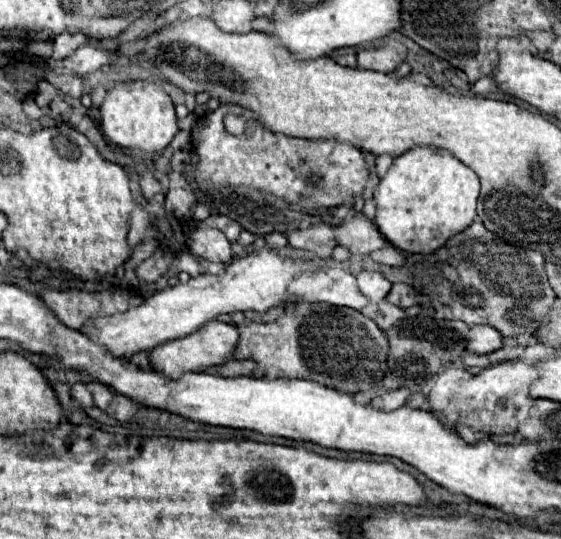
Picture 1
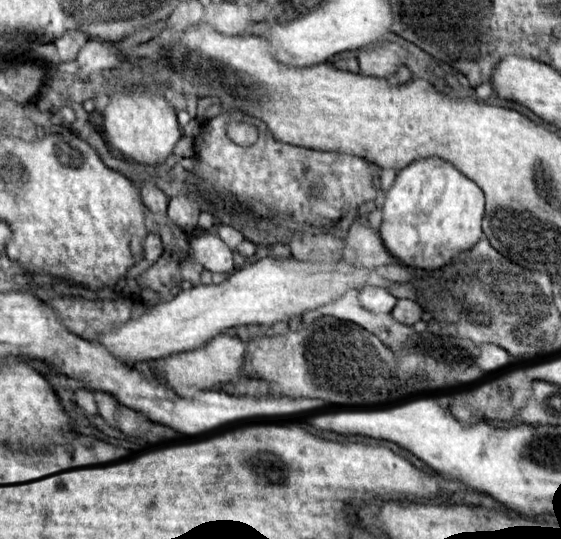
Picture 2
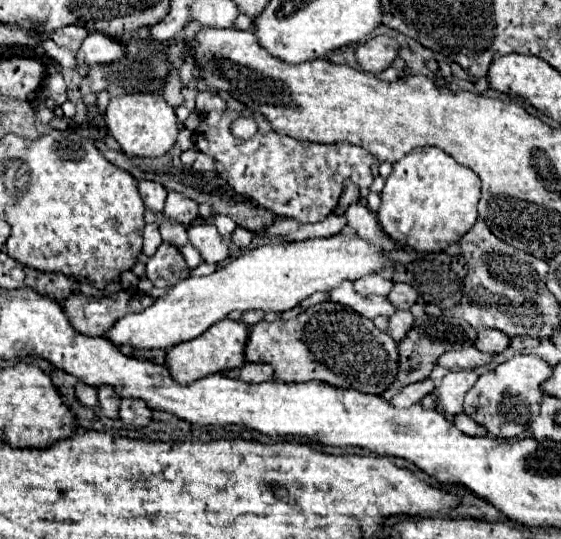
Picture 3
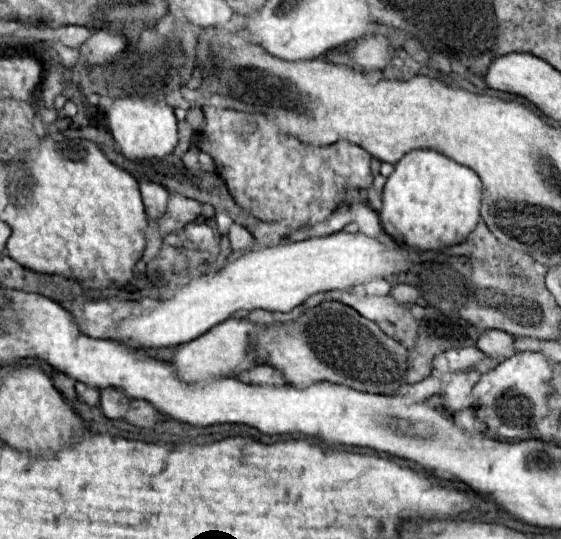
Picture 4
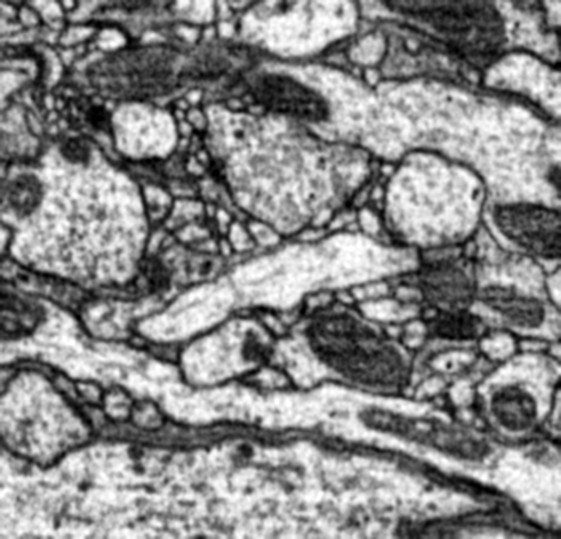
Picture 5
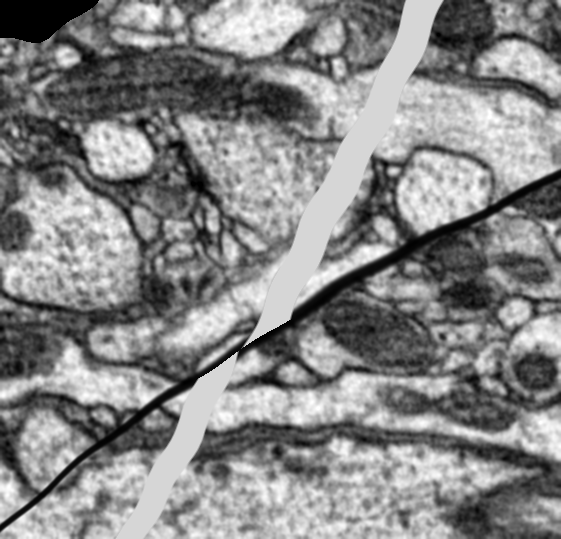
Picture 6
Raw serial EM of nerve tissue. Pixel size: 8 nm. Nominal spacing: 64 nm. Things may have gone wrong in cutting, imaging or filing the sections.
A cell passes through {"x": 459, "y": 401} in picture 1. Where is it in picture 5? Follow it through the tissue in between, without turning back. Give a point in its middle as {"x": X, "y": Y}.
{"x": 516, "y": 397}

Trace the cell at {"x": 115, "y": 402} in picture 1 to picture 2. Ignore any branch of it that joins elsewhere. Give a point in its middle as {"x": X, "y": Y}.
{"x": 130, "y": 422}

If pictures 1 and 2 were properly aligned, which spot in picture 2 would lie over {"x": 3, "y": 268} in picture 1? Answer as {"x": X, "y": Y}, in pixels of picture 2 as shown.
{"x": 5, "y": 275}

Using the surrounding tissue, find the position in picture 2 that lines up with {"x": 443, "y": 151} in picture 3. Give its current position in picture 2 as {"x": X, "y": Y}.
{"x": 446, "y": 162}

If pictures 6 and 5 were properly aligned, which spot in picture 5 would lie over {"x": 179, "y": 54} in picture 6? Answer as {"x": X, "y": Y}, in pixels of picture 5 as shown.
{"x": 219, "y": 46}

